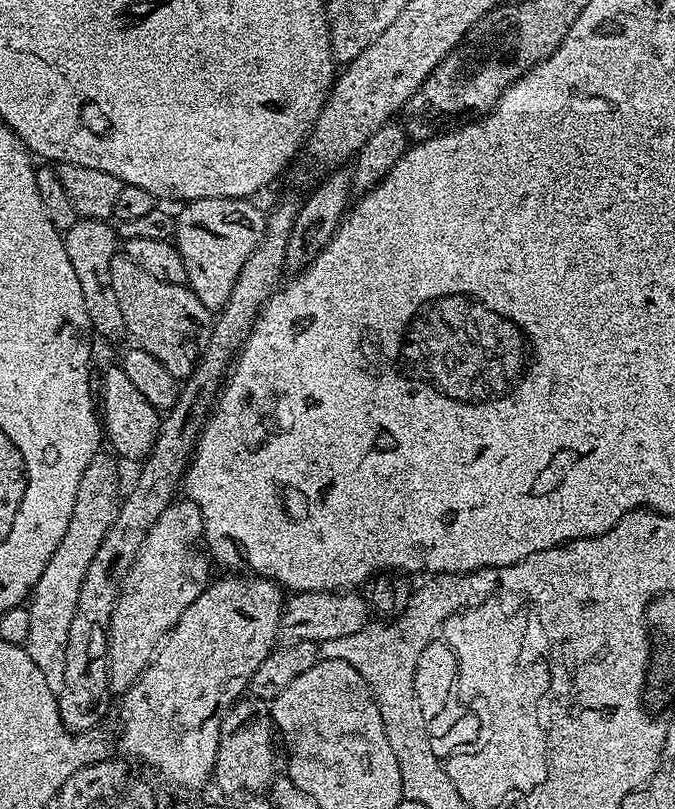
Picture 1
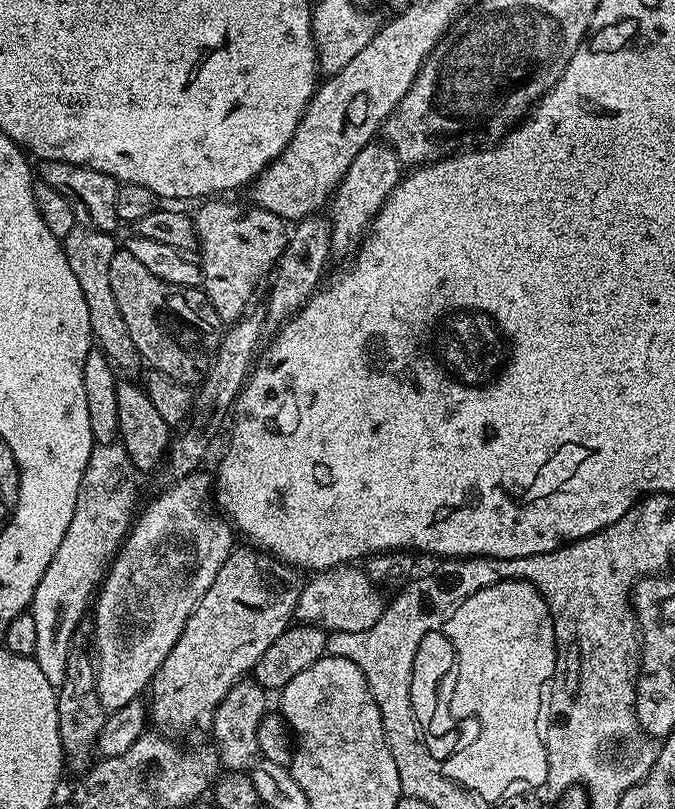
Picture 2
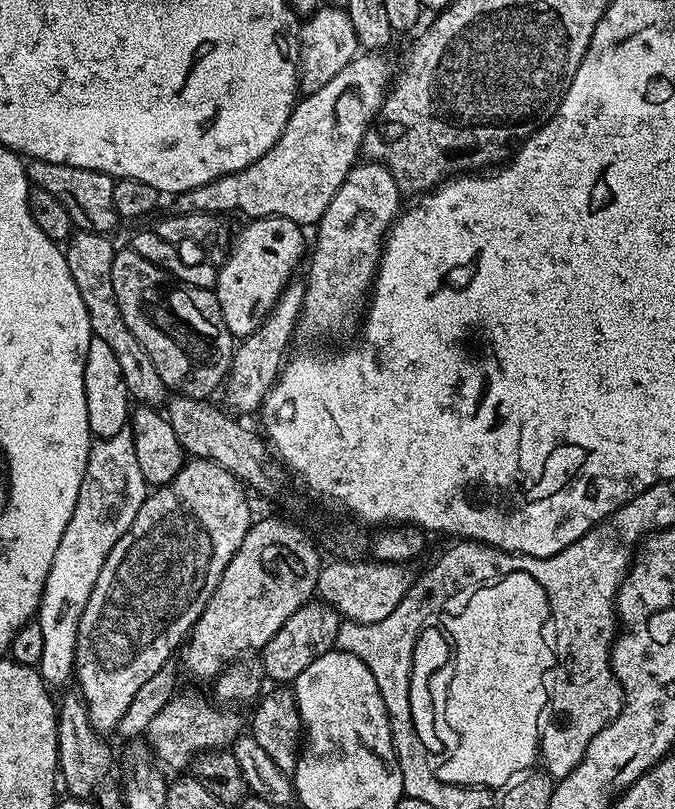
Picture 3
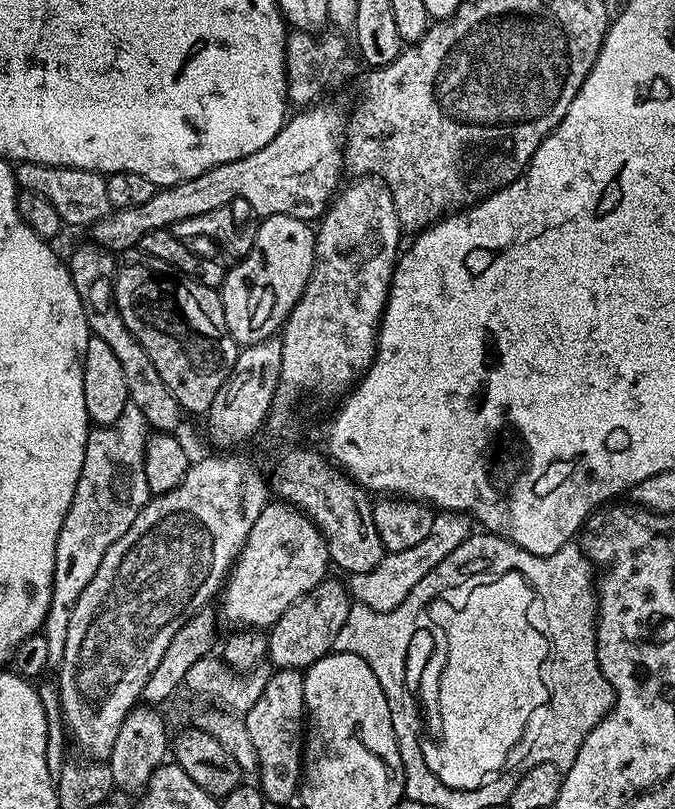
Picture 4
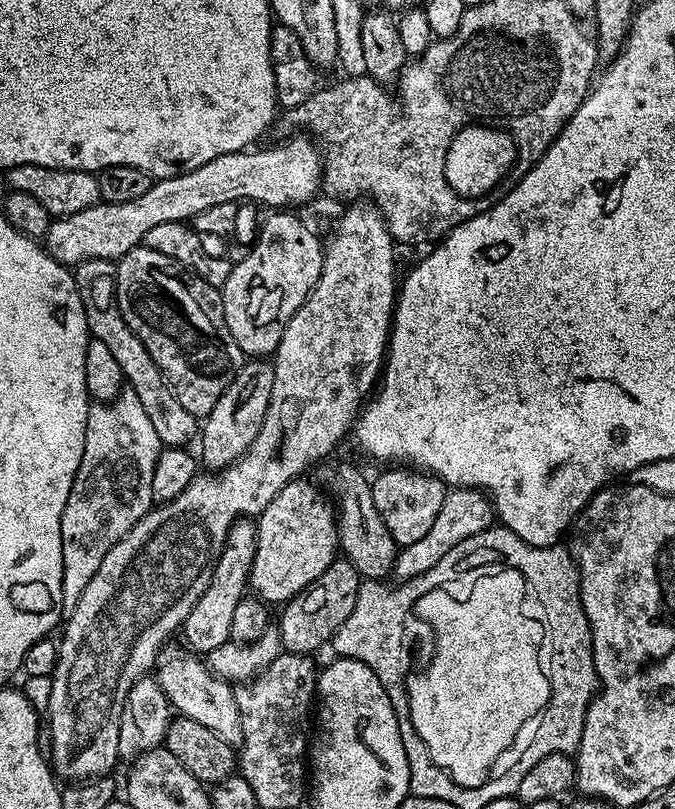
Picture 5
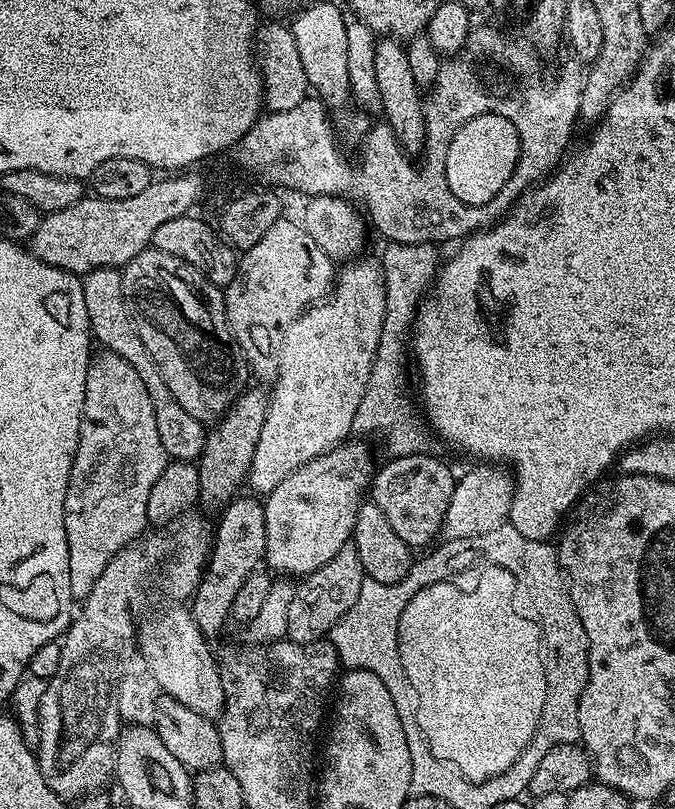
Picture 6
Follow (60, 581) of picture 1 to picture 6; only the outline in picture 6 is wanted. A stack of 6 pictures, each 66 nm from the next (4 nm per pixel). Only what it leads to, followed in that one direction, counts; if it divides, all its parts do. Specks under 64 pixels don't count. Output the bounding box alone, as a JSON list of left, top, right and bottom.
[64,350,170,598]

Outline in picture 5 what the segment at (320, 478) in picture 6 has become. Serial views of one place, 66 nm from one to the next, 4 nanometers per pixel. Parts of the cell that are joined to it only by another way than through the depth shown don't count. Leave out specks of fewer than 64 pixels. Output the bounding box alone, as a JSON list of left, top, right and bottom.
[248,478,338,606]

